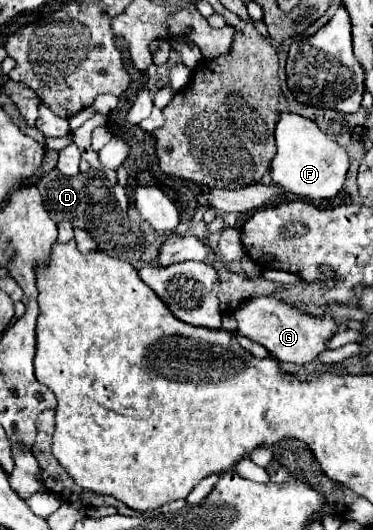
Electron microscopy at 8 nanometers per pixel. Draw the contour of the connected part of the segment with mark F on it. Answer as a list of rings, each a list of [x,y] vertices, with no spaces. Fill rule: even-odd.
[[[283,113],[275,129],[277,155],[271,161],[271,177],[287,193],[305,199],[331,199],[335,197],[347,177],[349,155],[347,151],[331,141],[311,119],[295,113]]]

